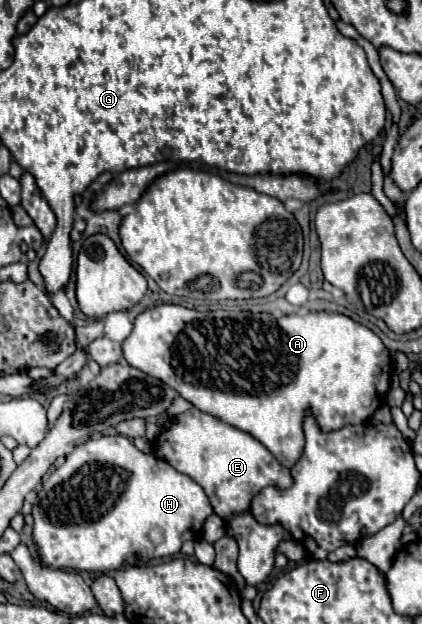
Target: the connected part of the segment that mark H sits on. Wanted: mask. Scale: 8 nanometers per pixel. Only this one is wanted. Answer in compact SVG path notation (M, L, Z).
M100 436L76 446L66 462L56 468L38 492L38 502L32 508L34 540L38 544L36 558L44 566L82 570L82 572L110 572L120 566L148 562L178 554L186 540L198 540L206 518L212 514L208 496L186 474L180 474L168 462L152 452L140 452L126 436Z

